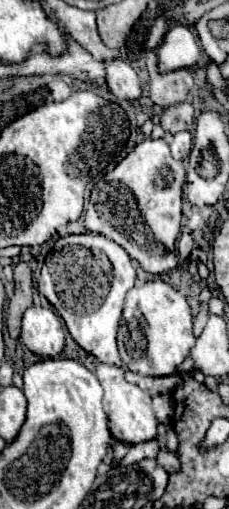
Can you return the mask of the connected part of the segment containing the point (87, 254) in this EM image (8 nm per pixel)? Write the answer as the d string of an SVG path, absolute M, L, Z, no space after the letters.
M82 233L58 239L42 265L38 291L60 313L72 339L86 353L92 353L100 363L120 367L116 333L124 297L134 287L134 281L136 267L120 245L98 233Z

